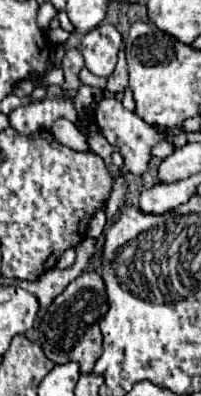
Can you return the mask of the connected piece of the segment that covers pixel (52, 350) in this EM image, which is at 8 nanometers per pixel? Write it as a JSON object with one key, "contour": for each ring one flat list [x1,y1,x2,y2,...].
{"contour":[[86,271,76,277,46,309,40,321,40,345,44,355,62,365,68,361,80,363,82,373,90,373,94,363,102,355,102,333,100,333,100,319,108,311,106,287,102,277,96,271]]}

